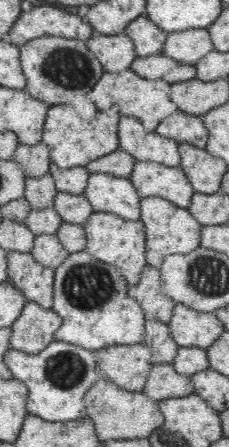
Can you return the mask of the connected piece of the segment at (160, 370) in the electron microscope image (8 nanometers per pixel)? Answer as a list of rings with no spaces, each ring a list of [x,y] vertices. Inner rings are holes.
[[[154,362],[146,376],[143,392],[154,402],[194,393],[190,385],[190,376],[175,371],[173,364]]]

